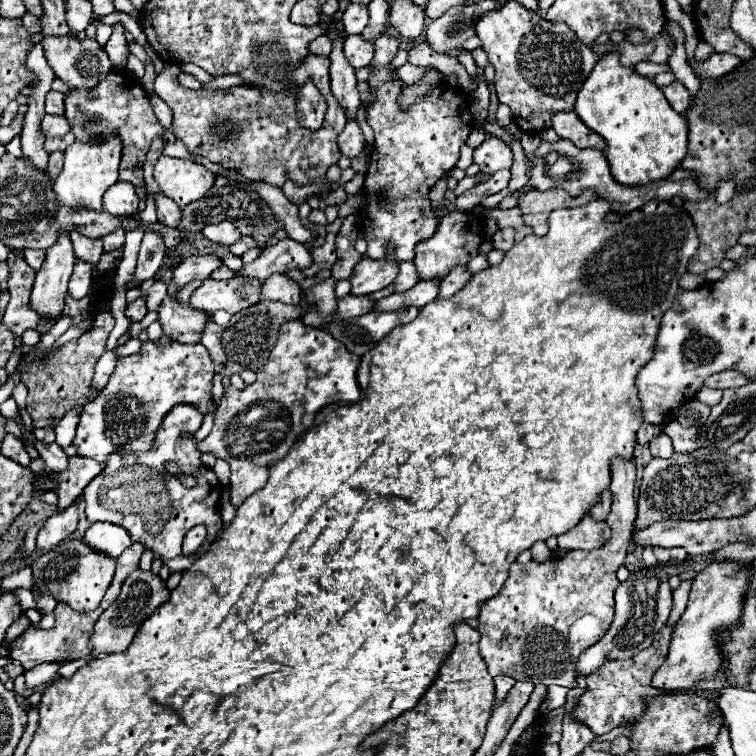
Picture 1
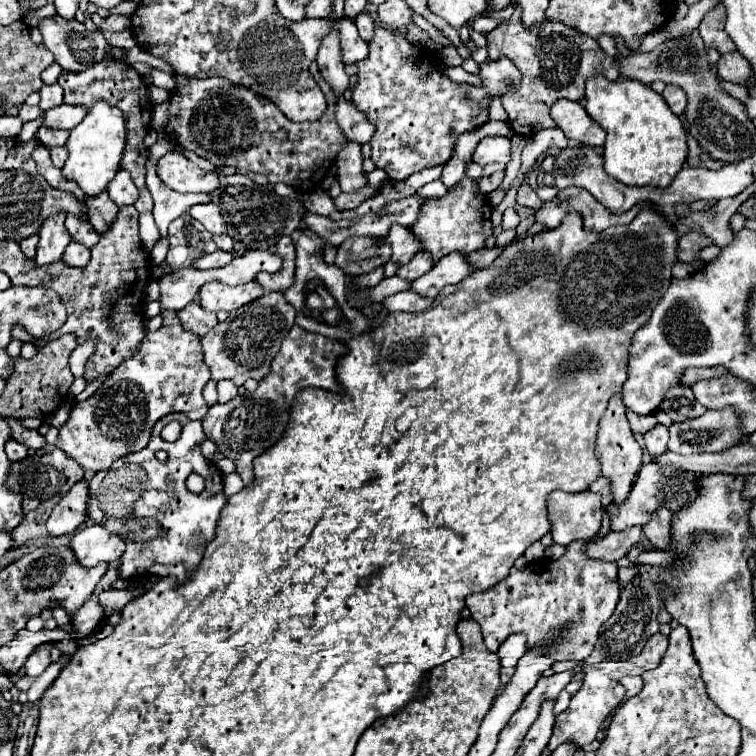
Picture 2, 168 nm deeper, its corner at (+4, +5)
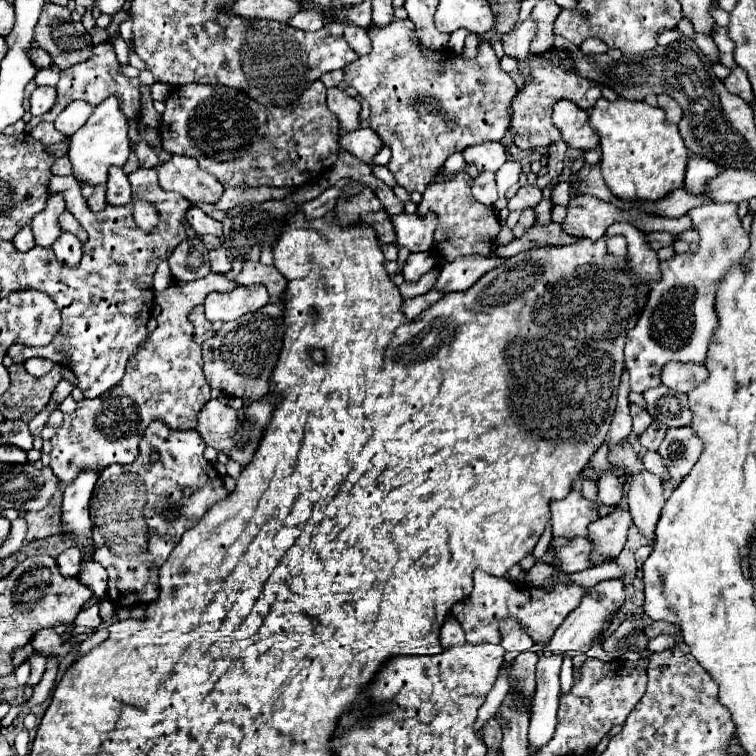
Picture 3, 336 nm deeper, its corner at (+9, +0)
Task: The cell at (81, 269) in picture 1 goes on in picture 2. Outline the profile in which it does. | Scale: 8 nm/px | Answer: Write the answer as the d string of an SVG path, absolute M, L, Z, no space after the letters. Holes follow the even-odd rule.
M71 240L69 246L63 252L63 262L67 266L77 266L77 268L85 268L89 262L89 248L81 246L79 242Z

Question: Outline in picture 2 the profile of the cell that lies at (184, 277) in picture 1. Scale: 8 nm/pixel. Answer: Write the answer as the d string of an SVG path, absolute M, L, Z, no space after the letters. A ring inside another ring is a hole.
M215 250L213 254L207 254L203 258L199 258L199 262L195 262L195 268L207 270L207 268L221 268L227 266L233 260L231 252L223 252L223 250Z

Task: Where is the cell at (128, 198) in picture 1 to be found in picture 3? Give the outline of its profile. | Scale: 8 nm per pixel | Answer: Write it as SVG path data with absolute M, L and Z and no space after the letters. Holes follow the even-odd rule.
M112 167L108 173L108 193L106 193L106 201L108 205L126 205L132 201L132 191L130 191L130 183L128 177L124 175L122 167Z

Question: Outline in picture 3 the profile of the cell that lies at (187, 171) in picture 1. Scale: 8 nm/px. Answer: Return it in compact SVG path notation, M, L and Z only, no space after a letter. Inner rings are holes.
M174 155L170 161L162 163L158 167L158 179L160 187L164 191L174 191L186 197L188 201L204 201L214 203L222 197L224 187L214 179L214 175L208 175L202 171L192 157L180 157Z

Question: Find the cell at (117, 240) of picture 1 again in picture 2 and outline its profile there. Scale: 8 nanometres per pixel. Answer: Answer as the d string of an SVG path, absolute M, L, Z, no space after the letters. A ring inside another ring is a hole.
M103 190L97 196L87 198L87 208L89 208L89 222L93 224L93 228L99 234L105 234L105 230L109 230L111 222L117 216L117 204L107 196L107 190Z

